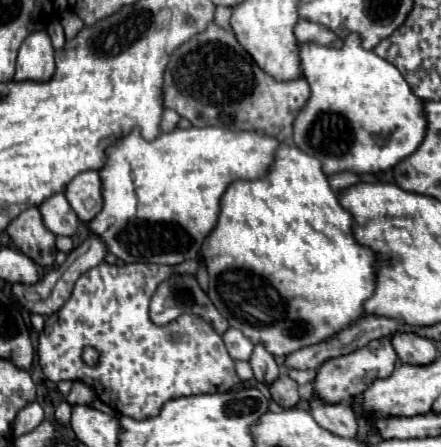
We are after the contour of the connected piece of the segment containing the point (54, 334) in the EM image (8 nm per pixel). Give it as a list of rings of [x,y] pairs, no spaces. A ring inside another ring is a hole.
[[[184,260],[176,266],[160,266],[160,264],[98,264],[84,272],[76,284],[72,298],[50,318],[46,318],[44,330],[38,336],[38,364],[44,376],[52,382],[60,380],[82,380],[86,382],[98,396],[100,402],[108,404],[118,414],[142,420],[144,416],[156,416],[160,408],[180,396],[196,396],[196,394],[224,394],[230,392],[240,380],[234,370],[234,360],[230,358],[222,336],[200,316],[184,314],[166,326],[156,326],[148,318],[148,304],[154,296],[158,284],[162,284],[168,276],[174,274],[190,274],[194,276],[198,270],[196,260]],[[84,346],[94,346],[100,352],[100,362],[90,368],[82,362],[80,354]]]

